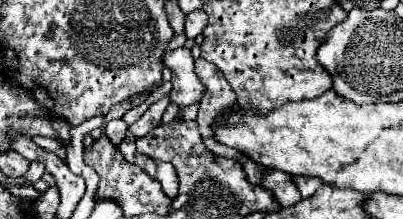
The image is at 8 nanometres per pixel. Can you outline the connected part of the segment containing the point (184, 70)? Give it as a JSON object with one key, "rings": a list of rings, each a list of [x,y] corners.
{"rings":[[[185,47],[169,51],[169,53],[165,53],[163,63],[173,71],[171,101],[177,103],[179,107],[189,107],[189,105],[199,103],[203,99],[205,85],[201,83],[201,79],[197,77],[197,73],[193,69],[191,51]]]}

